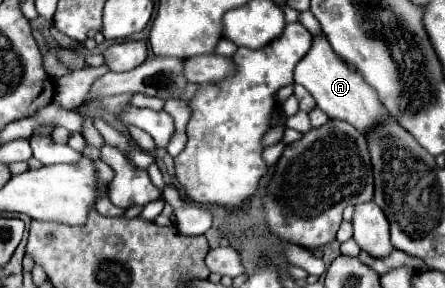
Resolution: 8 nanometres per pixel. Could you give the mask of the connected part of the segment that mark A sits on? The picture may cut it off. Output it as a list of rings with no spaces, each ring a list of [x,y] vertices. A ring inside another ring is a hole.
[[[324,35],[314,37],[314,43],[312,43],[312,49],[308,51],[308,55],[294,67],[294,83],[304,85],[310,91],[310,95],[316,99],[316,105],[330,119],[346,121],[346,123],[354,125],[362,135],[368,135],[372,131],[372,127],[376,127],[378,123],[384,123],[388,117],[382,103],[378,101],[376,91],[372,91],[372,87],[366,87],[362,75],[354,67],[344,63],[332,51],[332,47]]]

